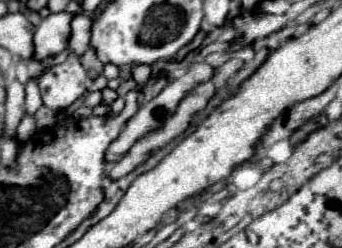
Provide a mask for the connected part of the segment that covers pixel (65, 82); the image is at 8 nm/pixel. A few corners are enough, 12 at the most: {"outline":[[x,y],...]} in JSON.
{"outline":[[77,56],[39,78],[43,104],[67,108],[87,90]]}

